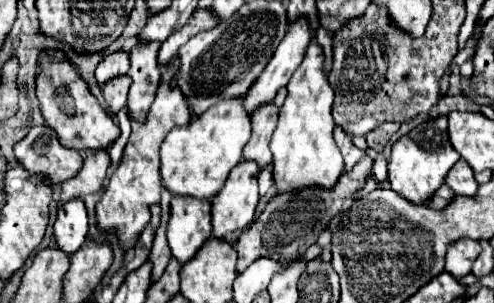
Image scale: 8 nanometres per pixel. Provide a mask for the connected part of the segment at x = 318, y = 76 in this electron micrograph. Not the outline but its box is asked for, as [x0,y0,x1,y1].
[270,42,344,190]

